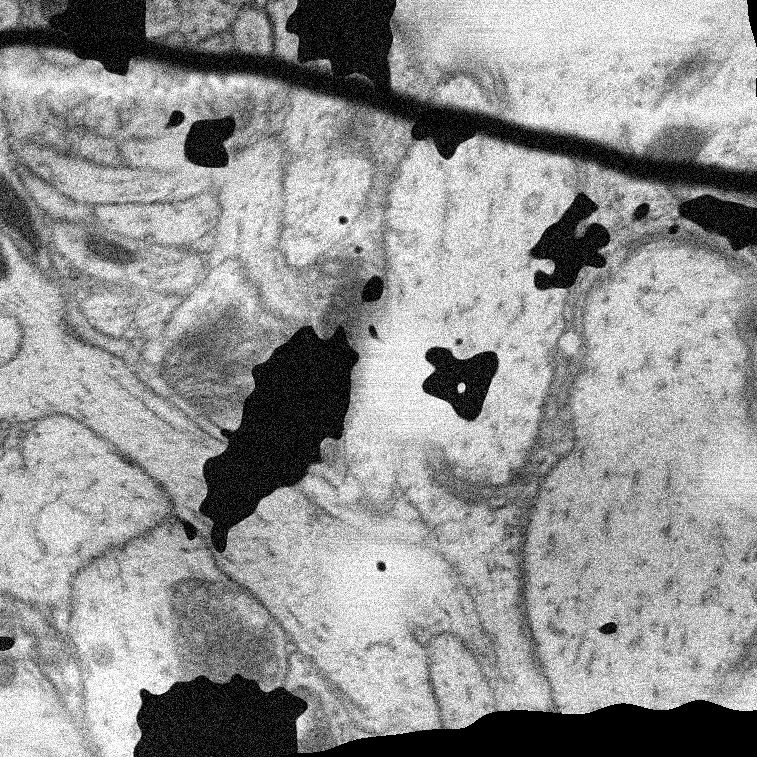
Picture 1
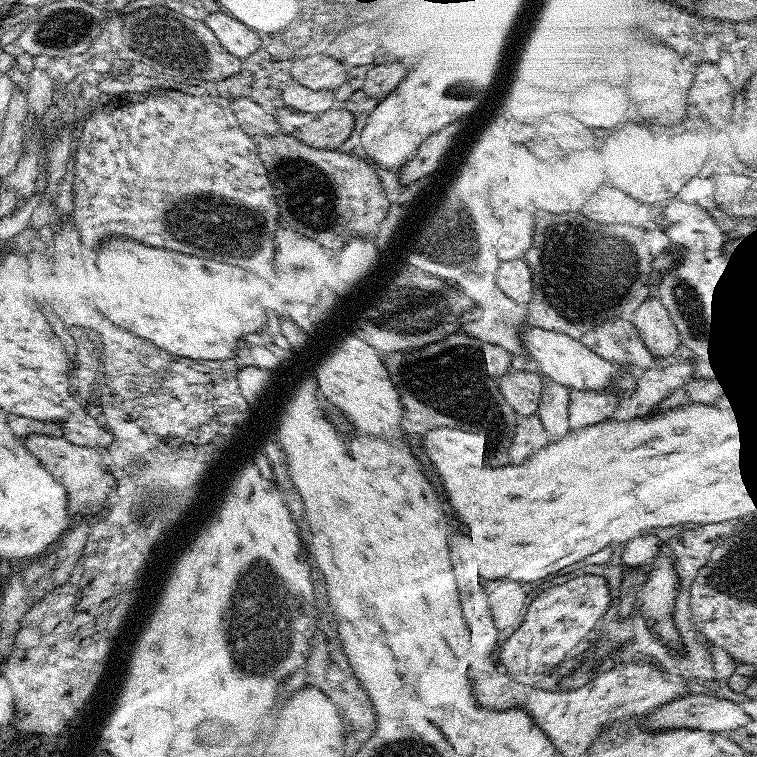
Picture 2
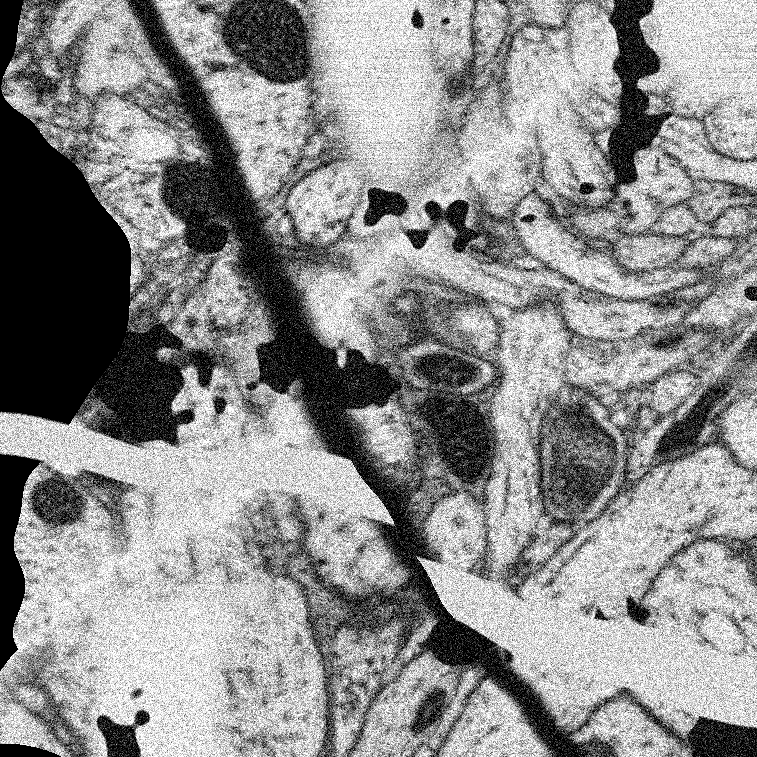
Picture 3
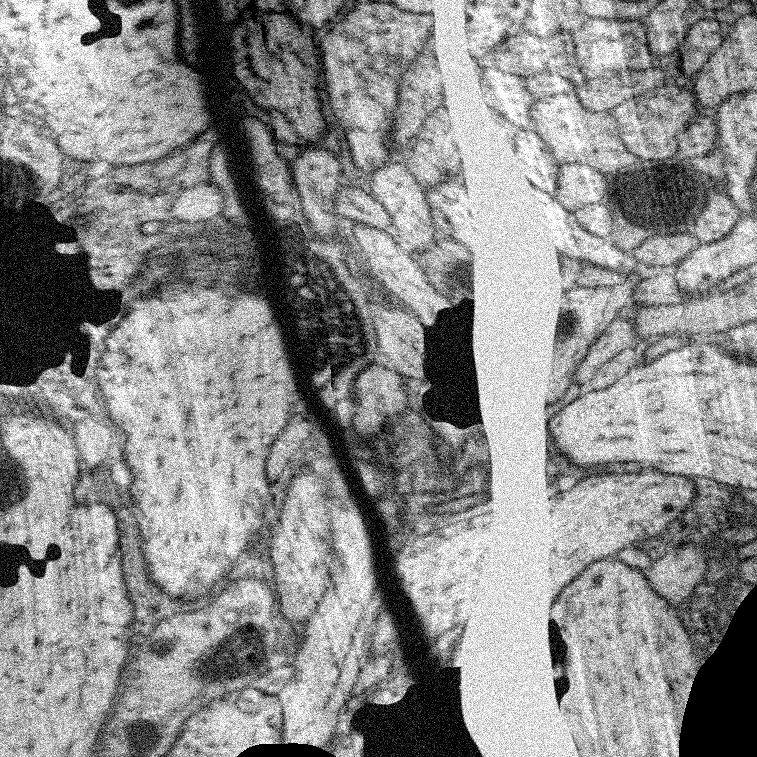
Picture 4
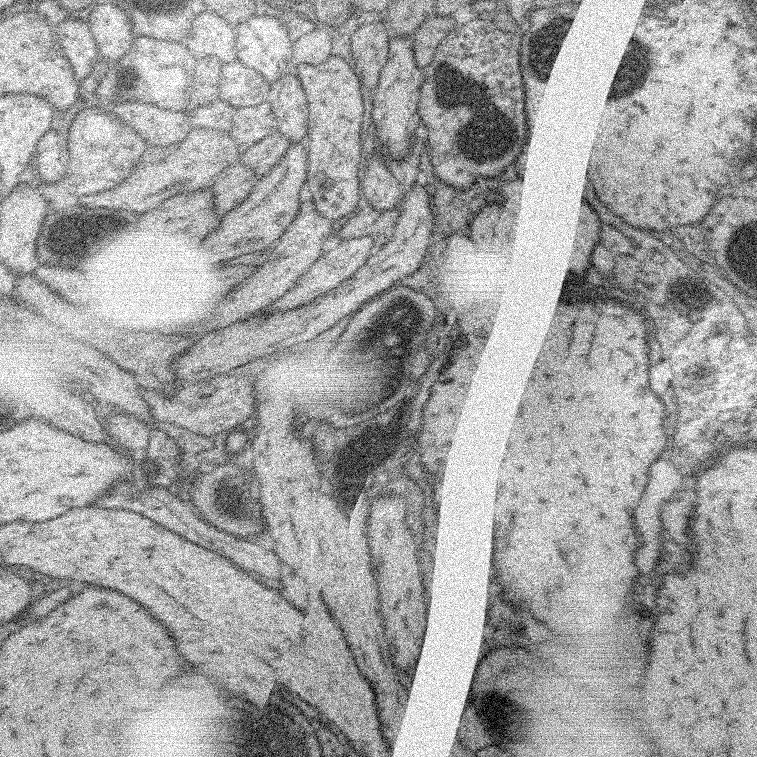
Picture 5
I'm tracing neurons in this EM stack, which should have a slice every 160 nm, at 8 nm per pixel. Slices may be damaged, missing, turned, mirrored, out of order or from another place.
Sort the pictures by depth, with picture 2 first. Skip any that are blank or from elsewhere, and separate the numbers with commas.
2, 4, 5, 3, 1

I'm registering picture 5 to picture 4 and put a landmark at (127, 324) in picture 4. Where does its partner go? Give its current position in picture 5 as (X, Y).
(638, 397)

